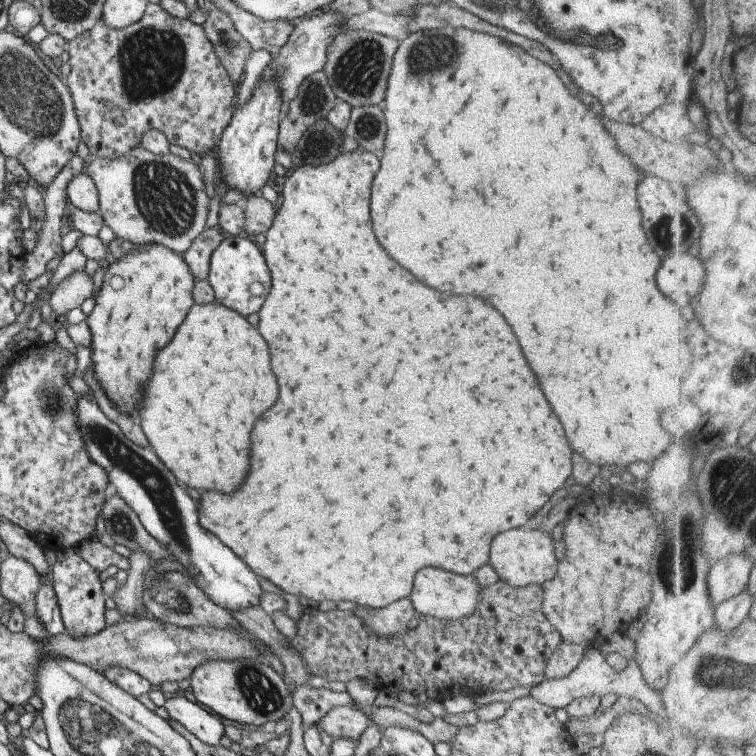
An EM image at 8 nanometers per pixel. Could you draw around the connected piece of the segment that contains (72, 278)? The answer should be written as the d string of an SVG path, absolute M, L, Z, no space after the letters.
M83 271L71 273L65 277L53 289L47 300L54 316L53 319L61 323L67 312L81 306L81 302L89 298L91 292L93 292L93 284Z

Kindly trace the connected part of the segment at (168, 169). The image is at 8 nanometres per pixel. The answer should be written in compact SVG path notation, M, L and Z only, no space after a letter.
M137 146L127 155L115 160L92 157L88 161L87 175L98 194L98 215L117 238L137 245L161 245L181 255L201 234L207 218L208 198L205 195L201 170L196 159L185 161L172 153L154 155Z

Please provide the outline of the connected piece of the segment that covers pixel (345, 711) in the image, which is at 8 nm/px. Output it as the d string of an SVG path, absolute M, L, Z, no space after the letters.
M342 707L331 714L322 714L313 725L320 728L325 734L342 733L344 738L357 742L359 735L368 724L367 716L363 712Z

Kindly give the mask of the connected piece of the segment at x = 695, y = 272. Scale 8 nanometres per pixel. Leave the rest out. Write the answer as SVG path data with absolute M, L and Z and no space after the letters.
M675 254L675 256L667 256L661 260L661 268L657 270L655 274L655 282L657 282L657 288L659 292L669 300L669 302L675 302L675 304L691 304L705 288L705 266L703 262L691 254Z

